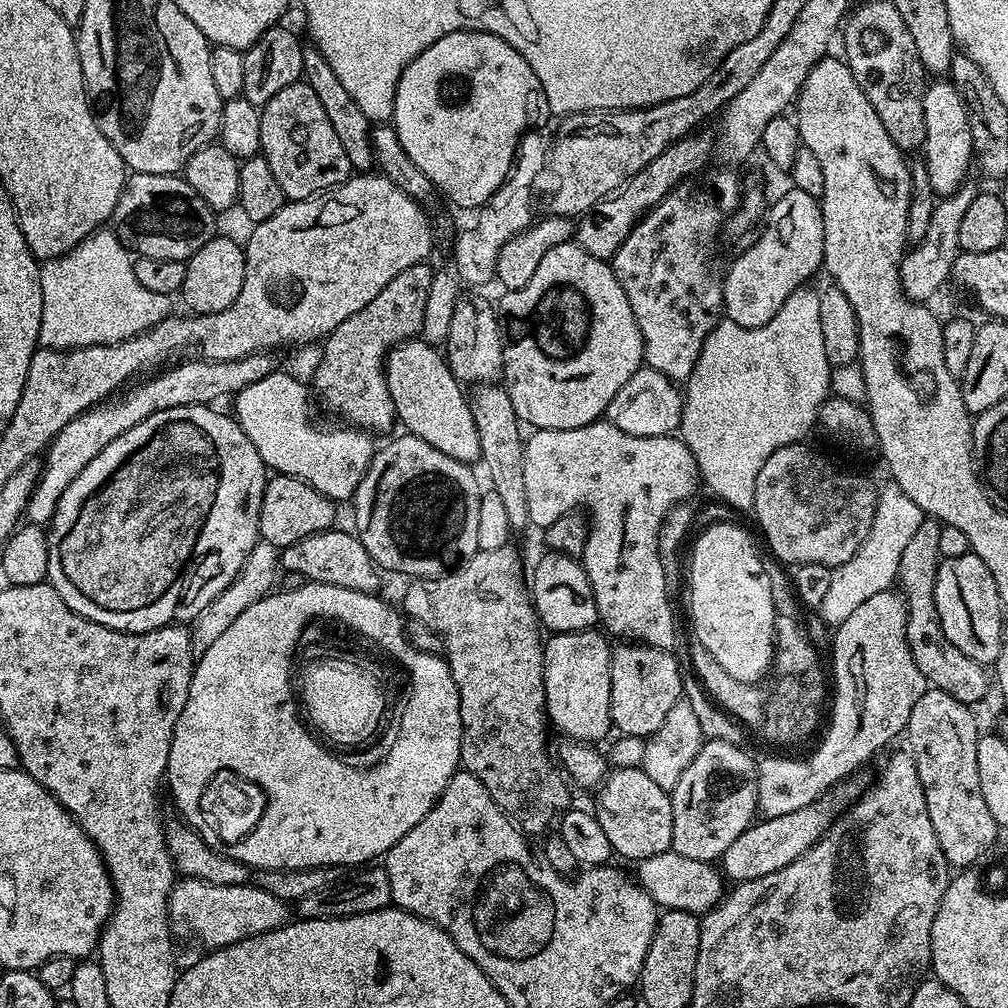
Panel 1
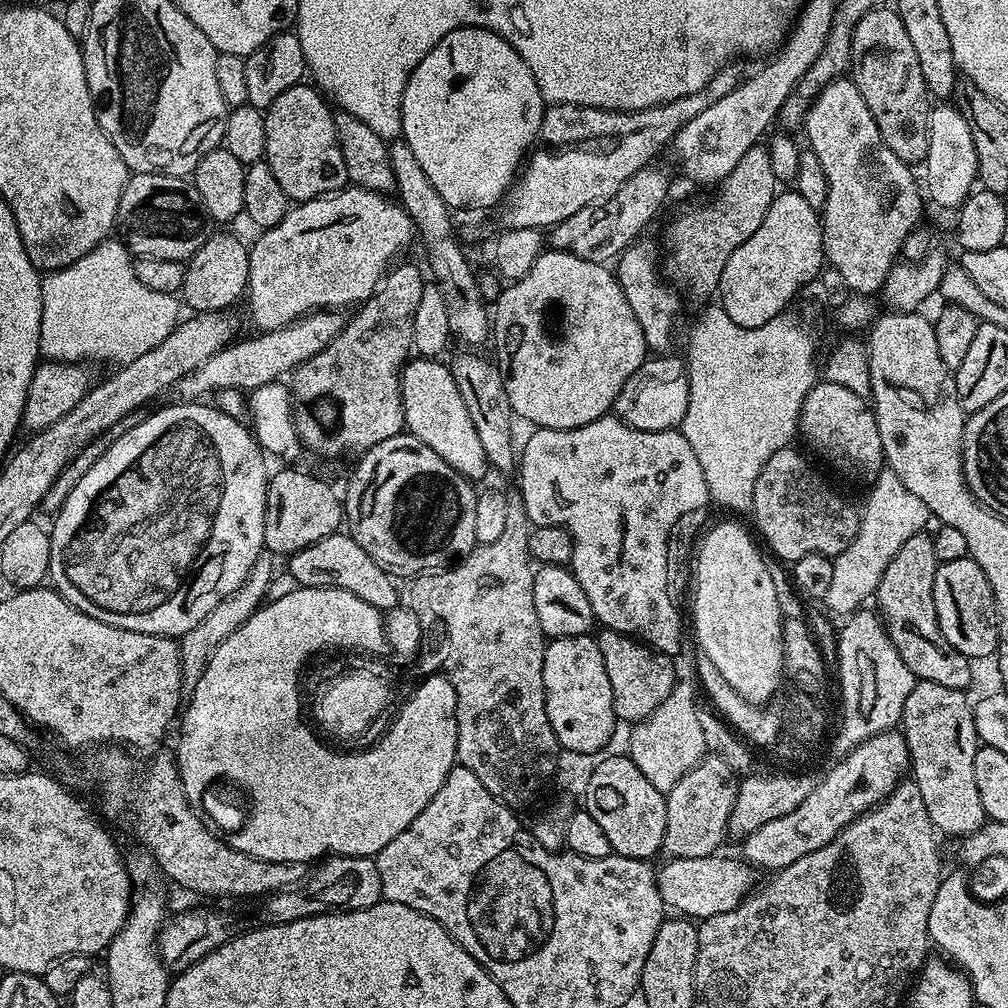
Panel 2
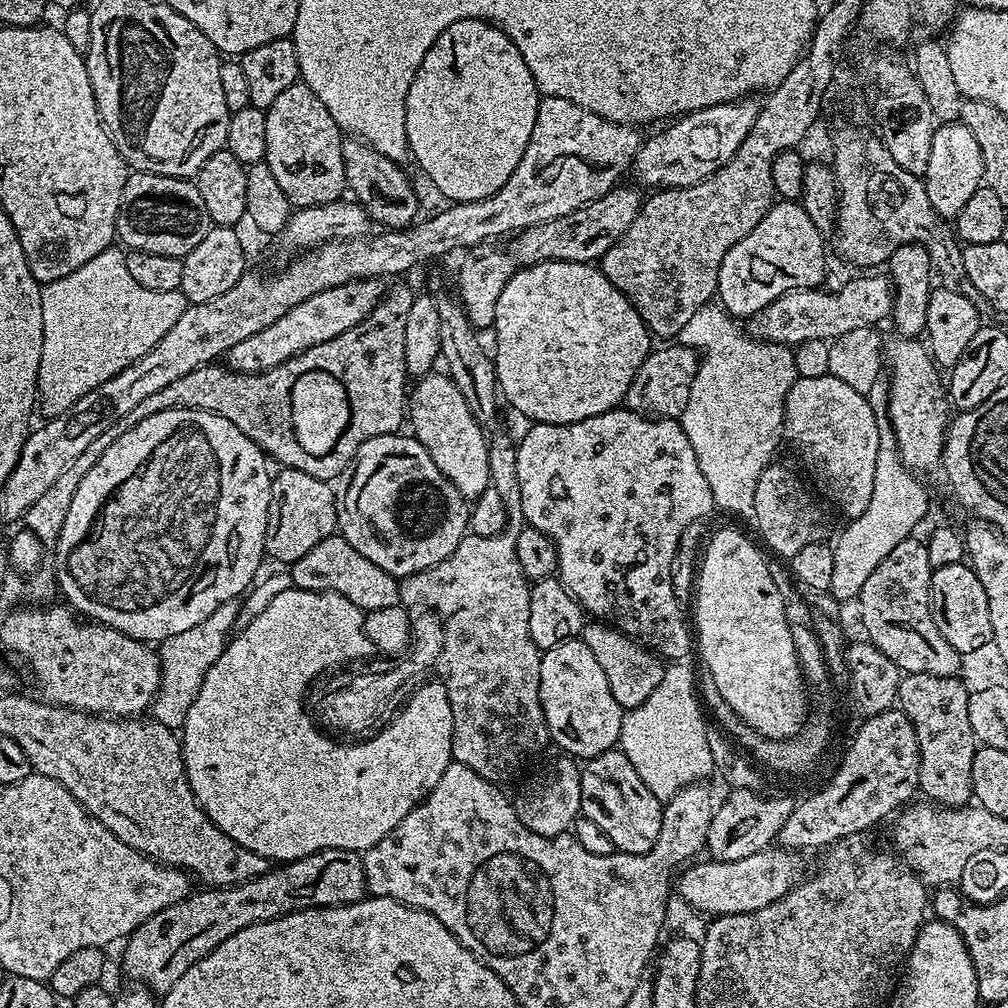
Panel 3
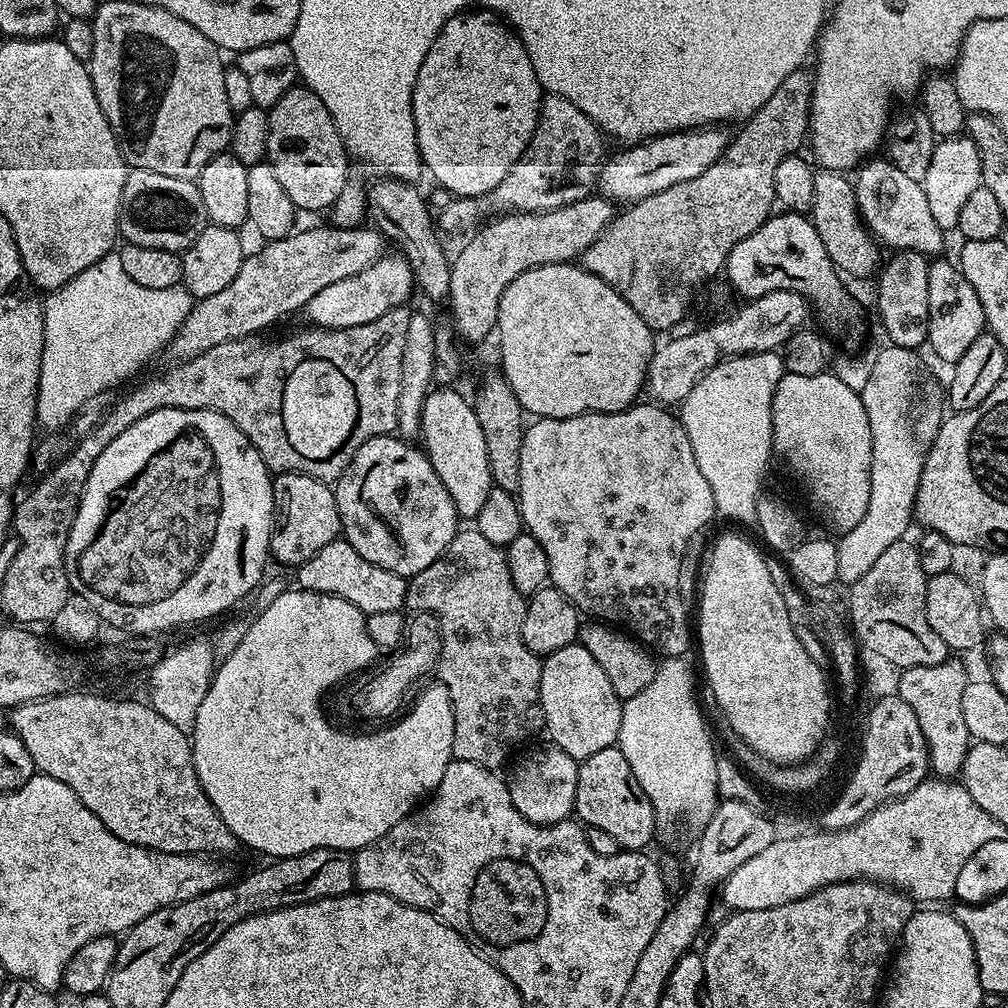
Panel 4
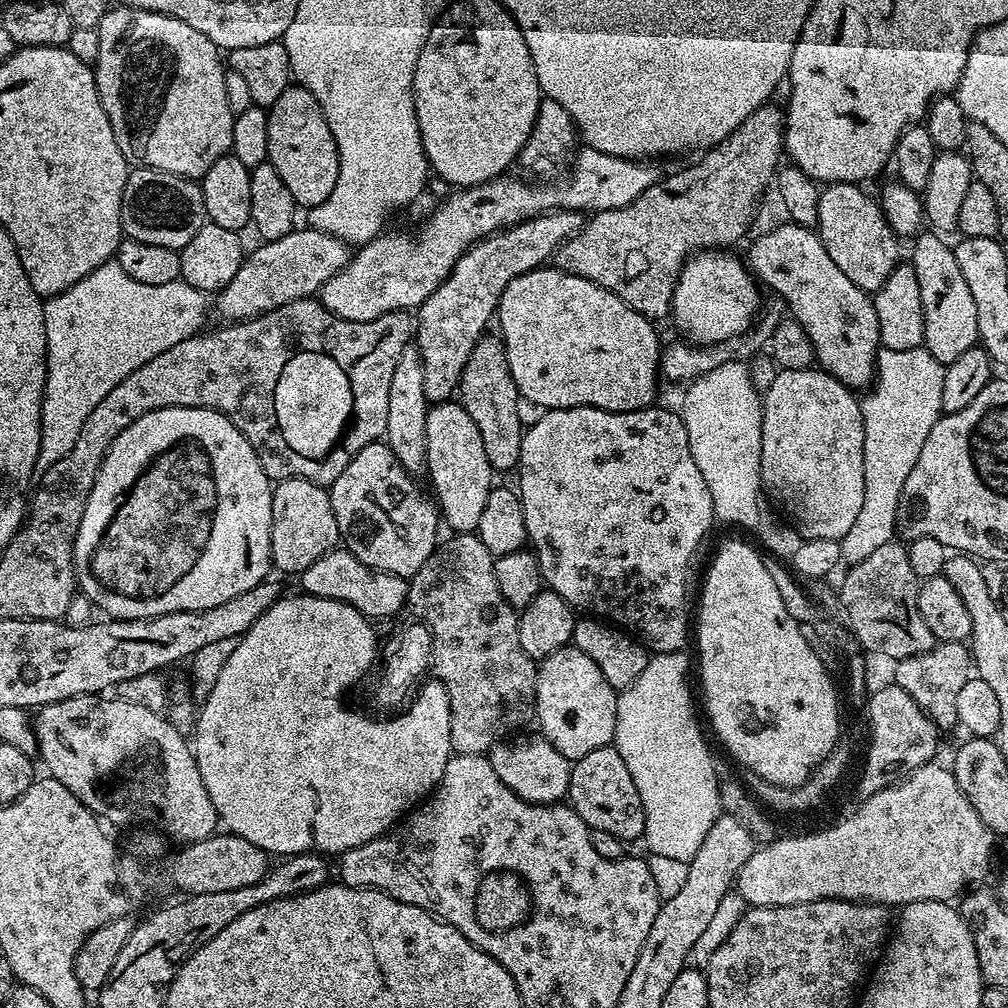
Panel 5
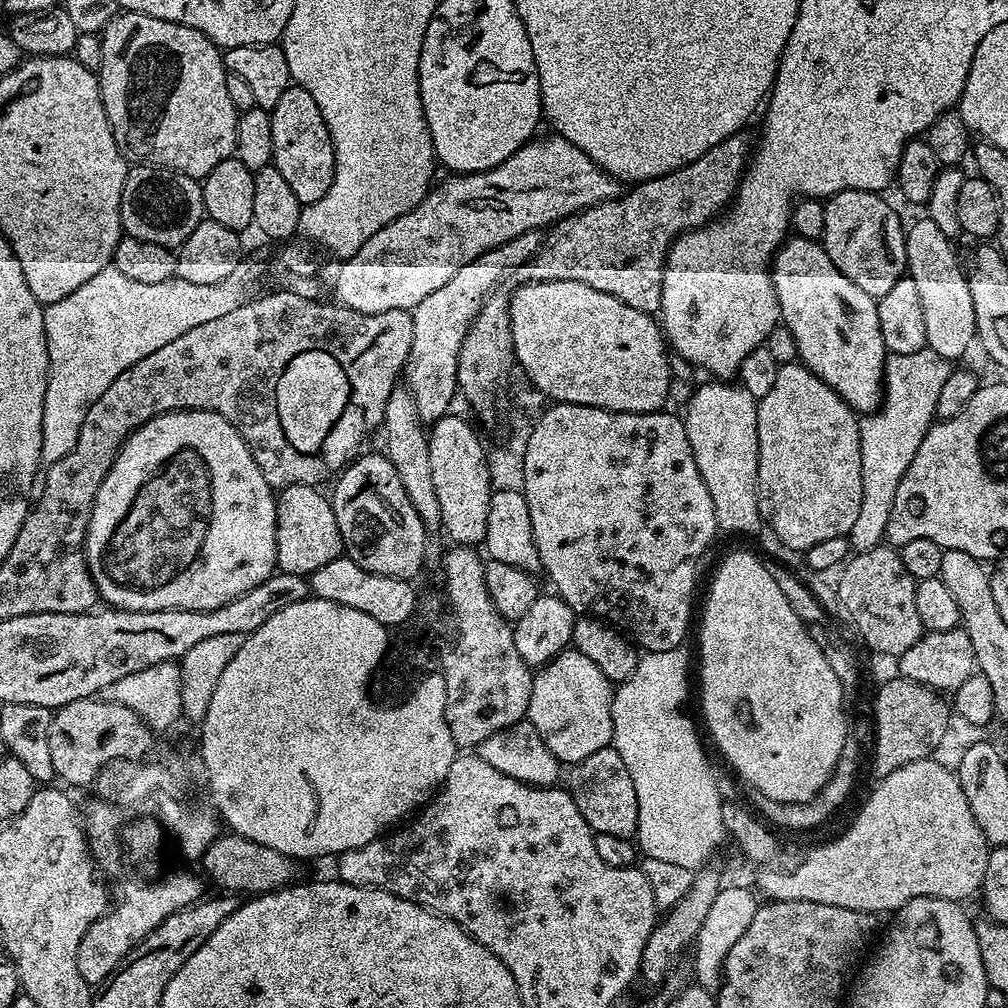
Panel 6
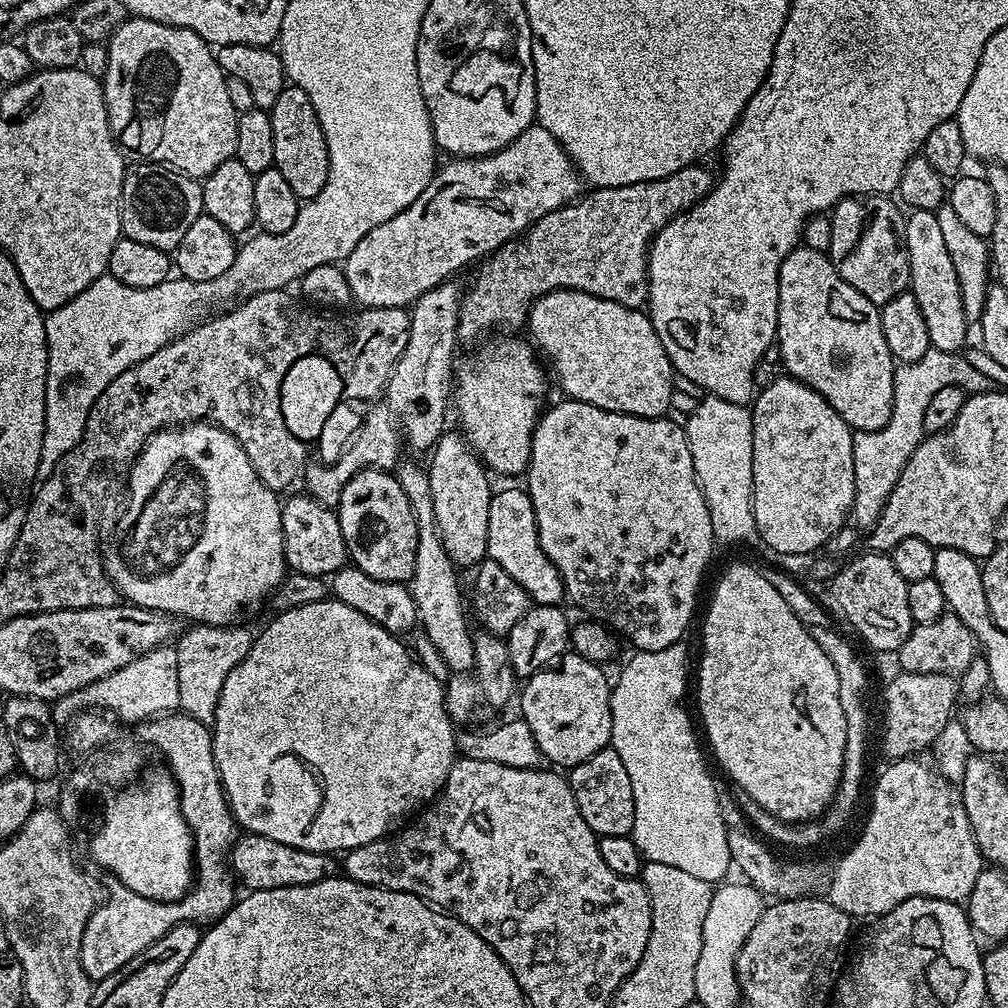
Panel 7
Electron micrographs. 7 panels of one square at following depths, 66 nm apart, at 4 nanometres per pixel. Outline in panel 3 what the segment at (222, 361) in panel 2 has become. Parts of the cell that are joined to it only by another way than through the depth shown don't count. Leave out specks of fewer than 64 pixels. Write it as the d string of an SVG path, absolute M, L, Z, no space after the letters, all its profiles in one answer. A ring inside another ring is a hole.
M376 278L351 280L342 286L334 286L330 290L322 290L314 294L314 298L306 298L306 302L298 302L294 310L282 314L278 322L270 322L266 330L258 330L258 334L250 334L250 338L238 342L226 354L227 367L235 372L269 372L274 366L310 350L310 346L318 346L322 342L330 342L330 338L338 338L338 334L346 334L358 322L362 322L378 306L382 299L381 281Z

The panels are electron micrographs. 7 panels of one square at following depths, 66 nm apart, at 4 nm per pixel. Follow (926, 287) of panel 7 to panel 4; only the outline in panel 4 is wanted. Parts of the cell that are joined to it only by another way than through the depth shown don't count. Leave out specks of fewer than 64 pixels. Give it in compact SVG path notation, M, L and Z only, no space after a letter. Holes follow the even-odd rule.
M933 259L928 265L930 276L930 322L928 323L927 347L947 366L955 366L958 358L970 350L974 338L986 331L982 302L978 302L978 294L974 294L974 286L966 282L959 267L948 260Z

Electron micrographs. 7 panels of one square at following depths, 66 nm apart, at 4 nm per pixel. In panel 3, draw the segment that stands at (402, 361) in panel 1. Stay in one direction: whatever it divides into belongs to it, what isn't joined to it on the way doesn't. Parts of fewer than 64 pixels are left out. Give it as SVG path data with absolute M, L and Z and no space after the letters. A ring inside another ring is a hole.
M429 374L415 381L416 389L411 389L410 399L406 404L406 412L410 417L410 428L418 442L426 446L430 458L434 458L434 466L458 486L464 499L471 502L481 496L492 483L490 478L490 462L488 461L489 437L484 437L485 429L470 414L470 406L466 406L466 398L462 398L462 390L454 386L452 379L446 374Z

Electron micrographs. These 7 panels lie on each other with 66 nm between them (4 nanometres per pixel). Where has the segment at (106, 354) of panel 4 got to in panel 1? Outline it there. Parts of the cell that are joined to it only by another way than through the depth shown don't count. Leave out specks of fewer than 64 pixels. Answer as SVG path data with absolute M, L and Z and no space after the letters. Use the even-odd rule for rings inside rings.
M97 230L66 255L43 261L40 281L40 344L46 348L117 344L150 330L173 311L170 297L146 290L146 286L134 278L133 253L112 230Z

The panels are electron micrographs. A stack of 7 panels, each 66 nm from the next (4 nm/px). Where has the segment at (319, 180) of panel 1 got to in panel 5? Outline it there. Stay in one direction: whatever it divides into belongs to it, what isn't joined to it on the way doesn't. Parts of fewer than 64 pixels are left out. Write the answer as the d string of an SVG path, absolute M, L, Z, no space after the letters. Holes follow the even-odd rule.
M290 86L282 90L278 102L274 102L267 113L267 163L278 170L282 182L286 182L294 202L301 209L307 210L326 202L338 182L340 155L318 98L314 98L310 90Z

